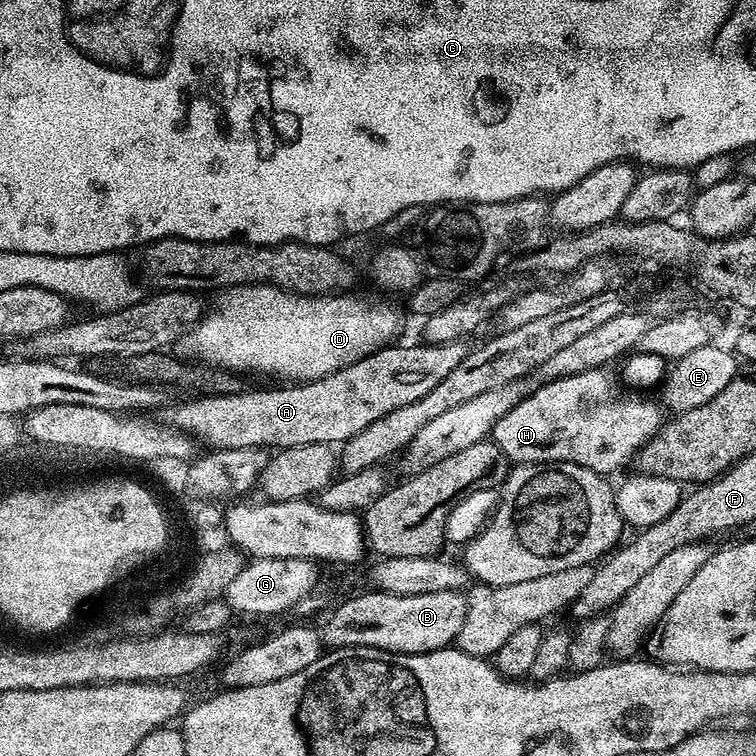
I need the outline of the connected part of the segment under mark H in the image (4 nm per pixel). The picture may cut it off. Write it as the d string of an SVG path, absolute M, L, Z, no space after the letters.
M594 368L542 385L498 418L492 428L492 443L517 465L559 462L581 464L601 474L618 471L660 431L662 408L639 391L622 390L617 377L608 374Z

